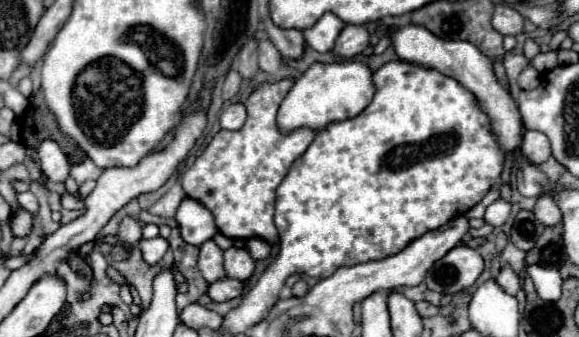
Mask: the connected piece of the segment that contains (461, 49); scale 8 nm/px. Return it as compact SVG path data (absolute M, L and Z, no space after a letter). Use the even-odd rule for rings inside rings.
M405 24L397 30L393 30L391 40L393 40L395 52L401 60L421 64L421 66L427 66L427 68L435 68L441 74L447 74L447 76L455 78L467 90L471 90L475 94L479 106L483 108L483 112L489 114L489 118L493 122L493 132L497 134L497 140L503 148L503 152L513 152L521 146L521 136L523 136L521 128L523 126L521 126L519 110L517 110L511 94L497 82L497 78L493 74L491 60L487 56L483 56L471 42L441 40L441 38L433 36L427 28L415 26L415 24Z

